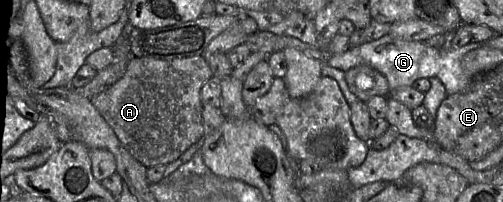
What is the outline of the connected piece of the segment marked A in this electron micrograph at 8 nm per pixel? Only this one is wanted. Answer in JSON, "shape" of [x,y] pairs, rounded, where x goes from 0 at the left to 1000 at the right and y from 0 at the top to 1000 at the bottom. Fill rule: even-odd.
{"shape":[[[406,272],[342,292],[266,287],[249,366],[223,426],[179,490],[258,762],[292,832],[332,817],[410,668],[402,604],[400,441],[423,381]]]}

